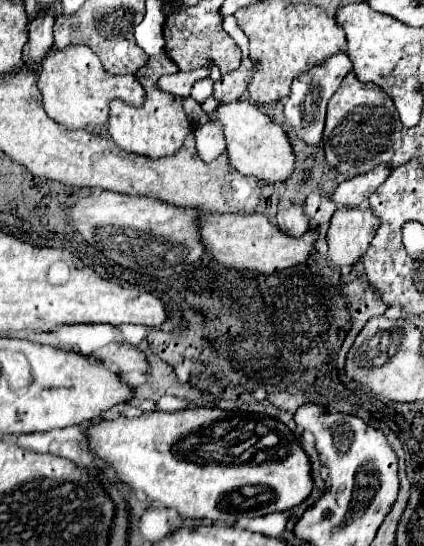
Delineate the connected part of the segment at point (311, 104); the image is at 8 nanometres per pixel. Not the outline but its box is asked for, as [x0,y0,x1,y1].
[283,51,351,147]

